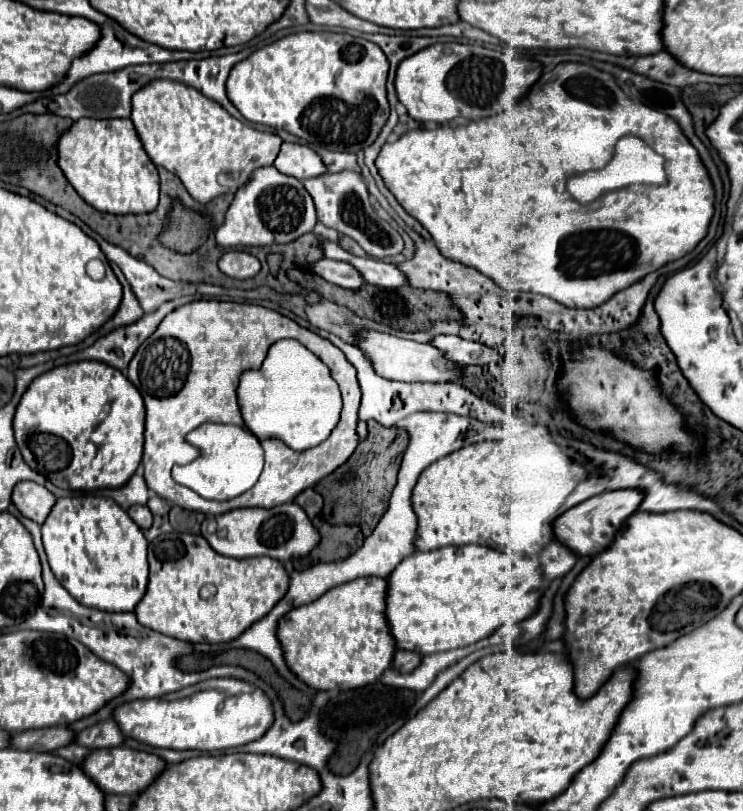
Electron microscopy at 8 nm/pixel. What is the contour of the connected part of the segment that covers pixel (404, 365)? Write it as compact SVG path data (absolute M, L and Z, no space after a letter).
M367 331L363 333L363 341L359 343L361 351L373 361L375 371L381 377L395 379L395 381L423 381L423 383L443 383L443 381L453 381L459 383L459 377L455 377L455 367L451 367L451 361L439 353L433 345L423 345L407 339L399 339L387 333L377 333L377 331Z

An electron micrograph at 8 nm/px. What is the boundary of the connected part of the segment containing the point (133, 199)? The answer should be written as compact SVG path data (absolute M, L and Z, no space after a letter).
M79 119L73 123L73 127L69 131L65 131L59 139L59 167L63 169L65 177L69 179L69 183L75 187L75 191L89 203L93 205L95 209L99 211L105 211L105 213L113 213L113 215L125 215L127 211L133 211L133 213L151 213L157 209L159 205L159 175L157 175L157 167L153 165L153 161L149 159L149 155L145 153L143 145L141 145L141 139L133 127L133 123L129 119Z

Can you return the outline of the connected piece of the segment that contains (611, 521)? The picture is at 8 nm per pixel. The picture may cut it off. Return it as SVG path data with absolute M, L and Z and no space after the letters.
M619 489L619 491L607 491L601 495L595 495L583 503L579 503L577 507L565 511L559 519L555 519L555 523L553 523L555 537L557 537L557 541L569 545L569 549L573 549L577 555L597 555L613 543L613 539L619 533L619 529L623 527L623 523L643 503L643 497L645 497L645 493L641 489Z

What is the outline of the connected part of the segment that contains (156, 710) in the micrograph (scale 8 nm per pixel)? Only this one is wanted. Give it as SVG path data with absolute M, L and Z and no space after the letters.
M235 677L209 679L201 691L181 699L157 697L125 703L113 713L113 719L127 737L151 747L175 751L197 749L207 753L221 753L257 741L275 721L271 697L263 689Z

